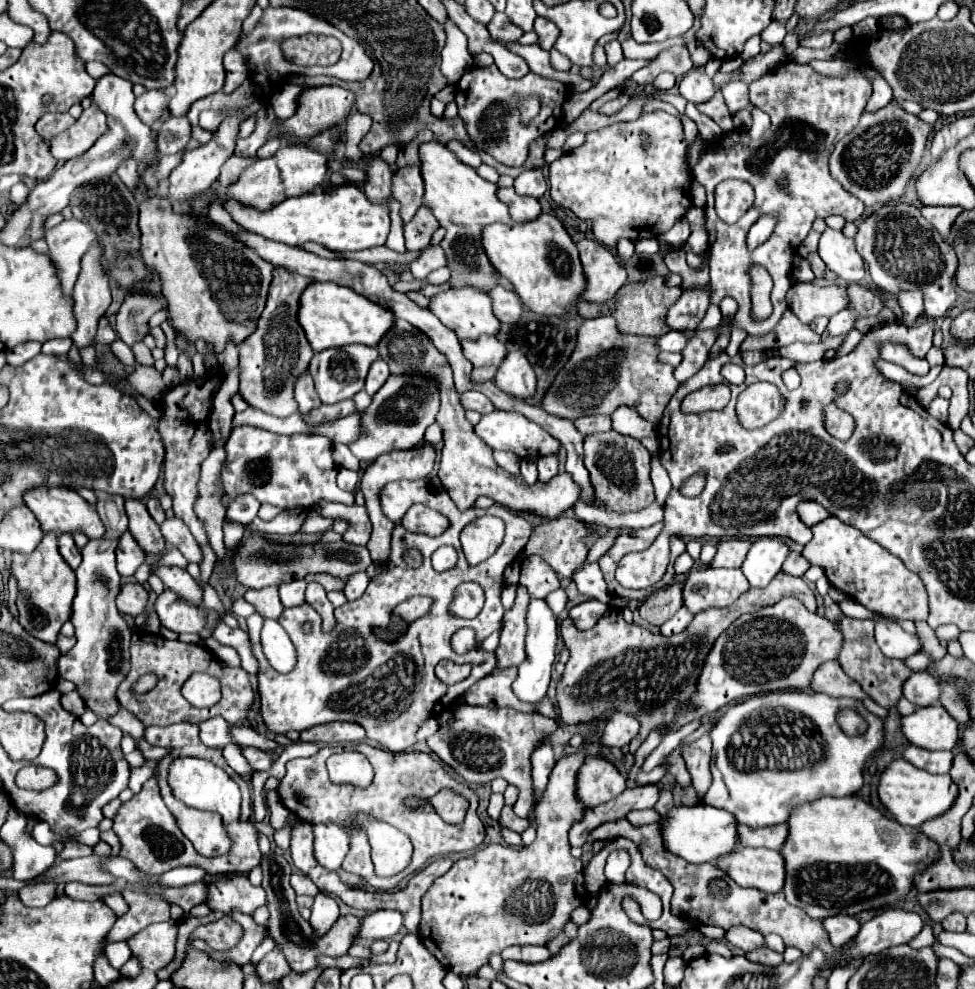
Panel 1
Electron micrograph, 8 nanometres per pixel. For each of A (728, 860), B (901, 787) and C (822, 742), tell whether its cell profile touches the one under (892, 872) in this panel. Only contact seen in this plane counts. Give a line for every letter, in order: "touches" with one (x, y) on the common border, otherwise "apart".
A: touches (784, 869)
B: touches (903, 824)
C: touches (817, 798)

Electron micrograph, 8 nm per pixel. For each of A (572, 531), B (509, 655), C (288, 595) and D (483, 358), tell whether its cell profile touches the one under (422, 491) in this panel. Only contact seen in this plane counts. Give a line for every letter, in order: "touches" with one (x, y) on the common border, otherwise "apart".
A: touches (526, 541)
B: touches (502, 620)
C: touches (295, 606)
D: apart

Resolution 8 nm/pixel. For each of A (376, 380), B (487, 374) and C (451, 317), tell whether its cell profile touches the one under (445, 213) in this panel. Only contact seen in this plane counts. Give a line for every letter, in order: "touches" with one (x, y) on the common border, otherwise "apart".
A: apart
B: apart
C: touches (472, 286)

